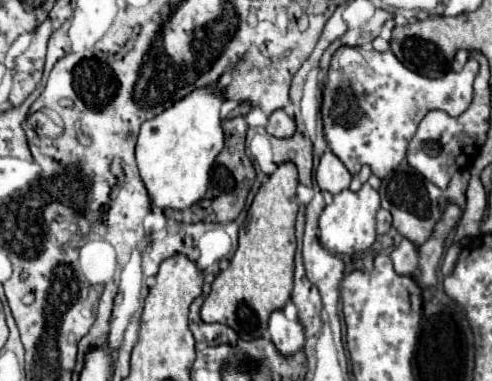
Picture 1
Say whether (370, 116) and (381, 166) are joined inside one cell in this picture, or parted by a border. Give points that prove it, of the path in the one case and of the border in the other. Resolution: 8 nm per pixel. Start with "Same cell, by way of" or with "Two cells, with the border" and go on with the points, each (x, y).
Same cell, by way of (387, 139)

